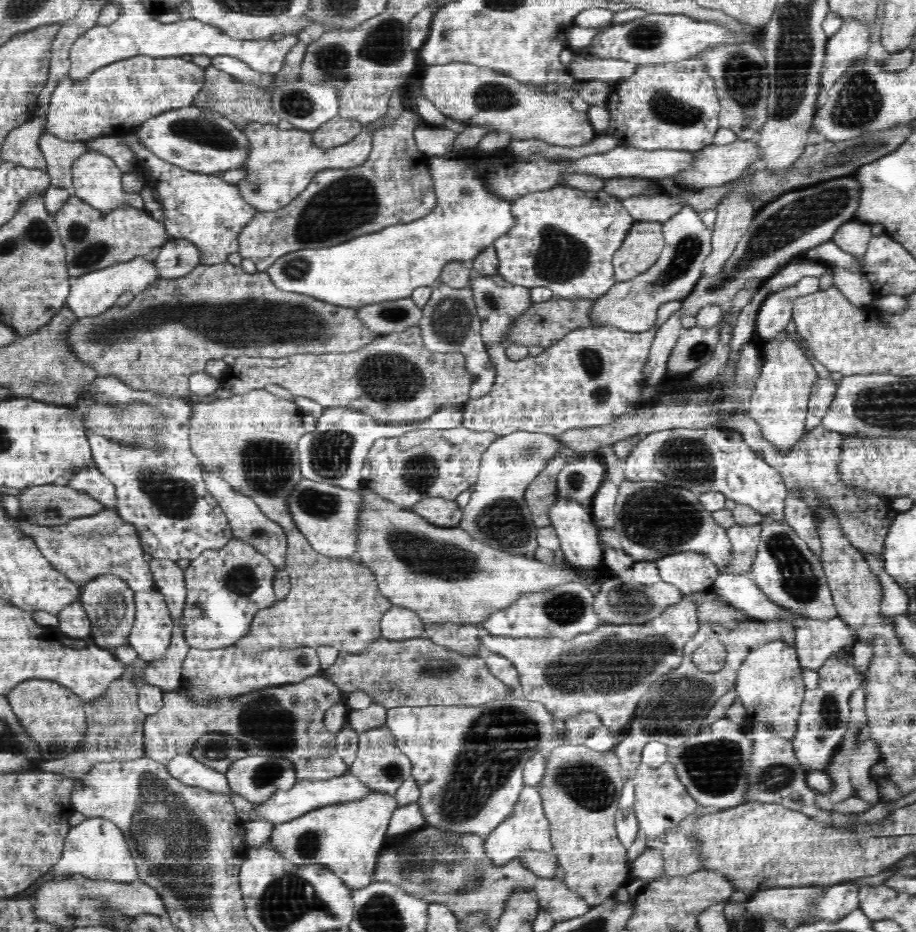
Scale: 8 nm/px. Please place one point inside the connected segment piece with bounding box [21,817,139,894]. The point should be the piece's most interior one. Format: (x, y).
(96, 849)

